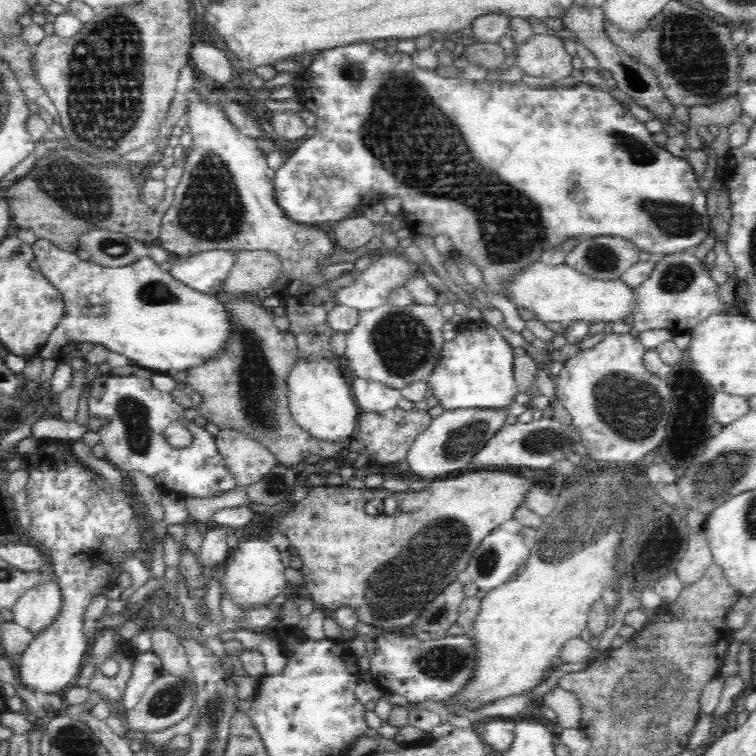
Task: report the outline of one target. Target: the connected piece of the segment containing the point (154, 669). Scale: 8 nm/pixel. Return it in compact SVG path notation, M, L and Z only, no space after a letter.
M152 650L142 652L136 656L133 662L132 676L124 694L124 709L132 712L140 700L144 697L146 690L158 679L163 671L161 660Z

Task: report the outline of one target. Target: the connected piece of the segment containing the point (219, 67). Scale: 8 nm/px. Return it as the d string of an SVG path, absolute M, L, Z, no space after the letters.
M195 41L190 51L190 59L200 72L204 72L208 78L212 78L220 84L226 84L232 80L232 64L226 52L214 44Z

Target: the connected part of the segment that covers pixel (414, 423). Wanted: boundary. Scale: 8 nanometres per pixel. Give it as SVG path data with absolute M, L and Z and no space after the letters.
M392 408L386 412L360 413L357 422L355 437L364 447L363 451L368 454L372 461L380 464L394 464L407 460L407 454L416 440L416 437L431 425L432 419L428 415L428 410L412 408Z

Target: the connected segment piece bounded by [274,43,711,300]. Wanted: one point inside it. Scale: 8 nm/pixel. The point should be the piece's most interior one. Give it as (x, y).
(536, 167)

